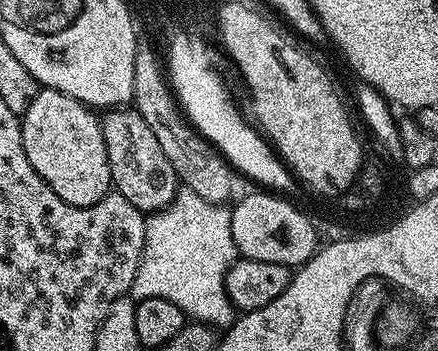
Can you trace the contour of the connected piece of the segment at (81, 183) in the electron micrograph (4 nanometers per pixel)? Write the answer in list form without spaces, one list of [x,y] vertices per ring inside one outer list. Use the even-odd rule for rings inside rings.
[[[41,87],[35,101],[20,116],[23,133],[23,149],[27,153],[27,161],[31,161],[31,169],[43,177],[43,181],[60,199],[73,207],[95,205],[102,197],[110,194],[113,178],[107,161],[107,145],[103,145],[100,118],[85,104],[75,97],[67,97],[67,93],[59,93],[50,87]]]

